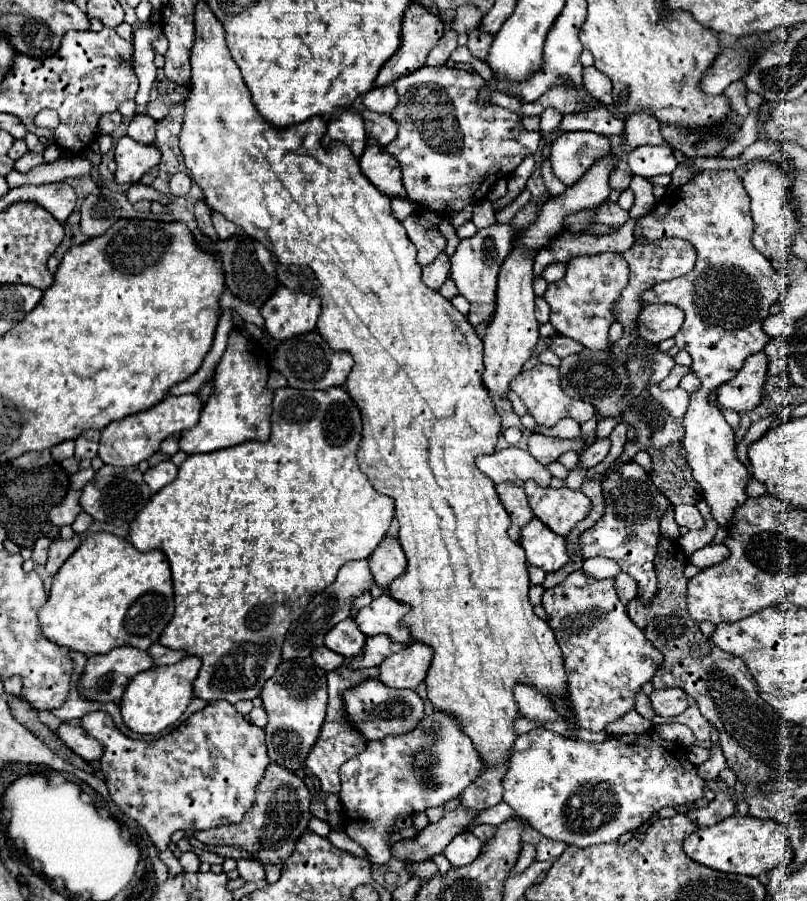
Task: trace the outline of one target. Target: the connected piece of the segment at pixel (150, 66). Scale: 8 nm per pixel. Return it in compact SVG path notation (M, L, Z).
M157 24L137 26L133 30L133 68L139 76L139 90L135 96L135 102L139 104L137 114L145 114L153 82L157 80L157 66L153 62L153 58L155 58L153 40L157 40L161 36L163 36L163 30Z

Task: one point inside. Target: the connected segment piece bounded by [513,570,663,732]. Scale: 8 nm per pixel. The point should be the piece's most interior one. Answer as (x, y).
(607, 658)

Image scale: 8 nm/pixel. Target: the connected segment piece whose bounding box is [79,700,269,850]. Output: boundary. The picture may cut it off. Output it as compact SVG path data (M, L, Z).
M225 700L207 704L203 710L191 714L181 726L159 740L131 740L113 722L107 712L91 712L79 720L79 726L103 744L101 776L107 782L113 802L123 814L139 822L159 850L167 850L175 830L209 830L241 822L253 804L253 792L269 764L265 748L265 732L241 716L233 704Z

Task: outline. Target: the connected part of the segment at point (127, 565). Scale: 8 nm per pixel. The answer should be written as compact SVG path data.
M109 532L89 534L81 546L67 558L67 562L53 576L53 586L47 604L39 610L39 624L43 634L59 646L67 646L85 656L107 654L117 646L135 646L147 650L159 640L165 626L175 614L173 580L169 560L161 550L139 552L129 540Z

